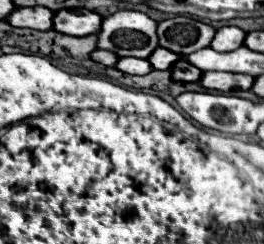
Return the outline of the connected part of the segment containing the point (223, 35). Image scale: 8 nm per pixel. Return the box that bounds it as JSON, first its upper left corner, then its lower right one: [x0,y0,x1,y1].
[211,27,245,53]

